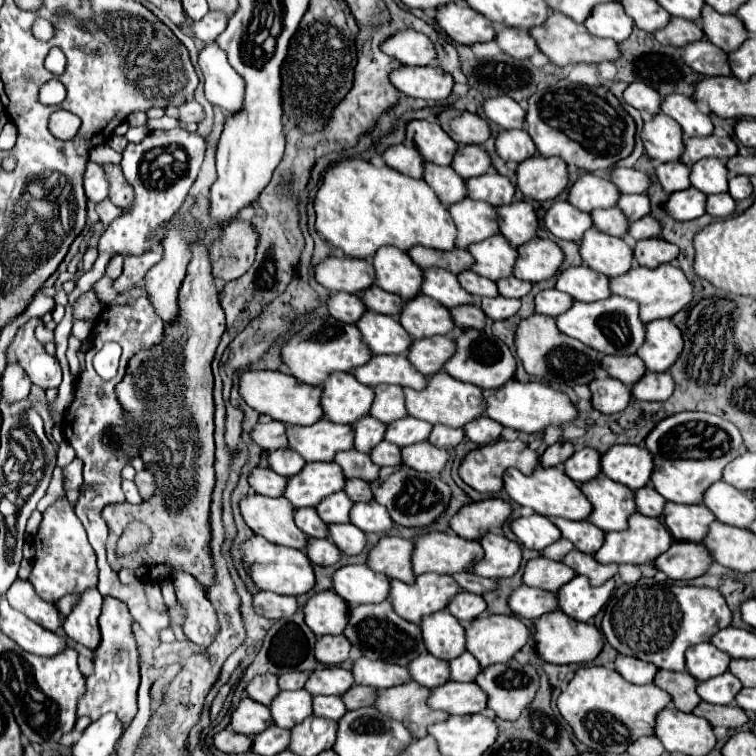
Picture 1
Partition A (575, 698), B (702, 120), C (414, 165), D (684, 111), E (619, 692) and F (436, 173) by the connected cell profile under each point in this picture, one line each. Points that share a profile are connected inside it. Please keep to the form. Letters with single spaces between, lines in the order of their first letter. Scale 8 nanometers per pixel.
A E
B D
C
F

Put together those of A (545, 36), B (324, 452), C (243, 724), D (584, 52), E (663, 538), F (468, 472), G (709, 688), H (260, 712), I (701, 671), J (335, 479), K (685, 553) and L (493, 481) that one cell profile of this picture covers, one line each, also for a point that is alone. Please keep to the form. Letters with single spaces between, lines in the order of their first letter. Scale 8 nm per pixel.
A D
B
C H
E
F L
G
I
J
K

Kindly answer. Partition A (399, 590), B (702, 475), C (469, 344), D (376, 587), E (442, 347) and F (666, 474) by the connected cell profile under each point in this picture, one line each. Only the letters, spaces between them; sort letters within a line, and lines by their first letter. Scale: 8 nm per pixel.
A
B F
C
D
E

